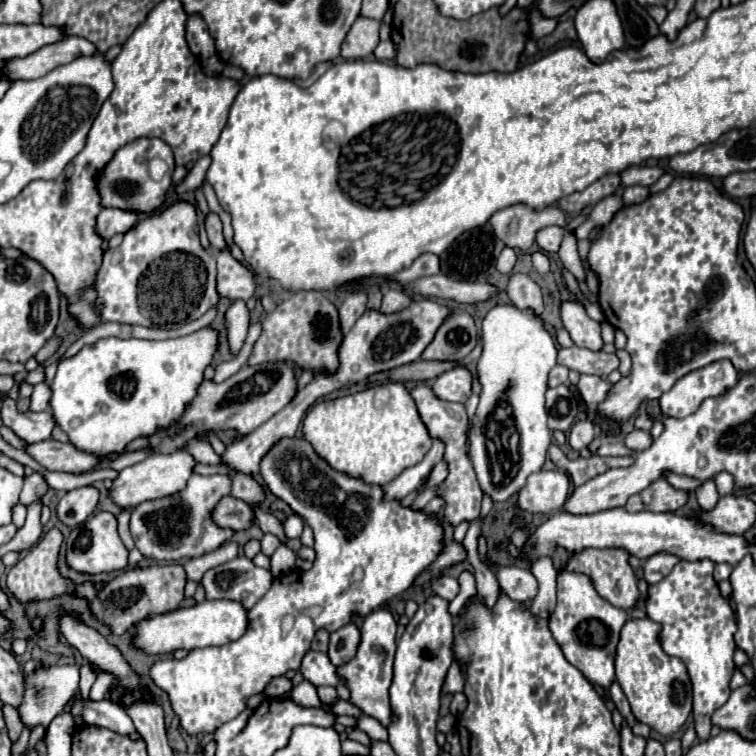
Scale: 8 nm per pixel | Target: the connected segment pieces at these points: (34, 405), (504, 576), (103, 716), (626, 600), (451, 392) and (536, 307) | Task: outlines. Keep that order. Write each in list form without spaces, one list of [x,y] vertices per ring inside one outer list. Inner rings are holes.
[[[38,383],[32,391],[32,397],[30,397],[30,409],[28,411],[46,411],[48,409],[48,399],[50,399],[50,391],[48,391],[48,385],[46,383]]]
[[[494,567],[500,587],[514,601],[532,601],[538,593],[536,577],[524,567]]]
[[[78,699],[78,701],[74,701],[72,715],[82,715],[88,725],[110,729],[110,731],[114,731],[118,735],[130,737],[132,741],[142,739],[140,733],[138,733],[138,729],[134,727],[132,719],[124,713],[124,709],[118,707],[118,705],[114,705],[114,703],[110,703],[108,699],[98,701],[98,703],[94,703],[94,701],[82,703]]]
[[[604,549],[580,551],[580,553],[574,553],[574,557],[570,559],[566,569],[586,573],[596,583],[598,593],[618,609],[630,611],[640,599],[640,591],[638,591],[638,585],[636,585],[636,575],[634,575],[632,567],[628,565],[628,553],[626,551],[604,551]]]
[[[456,367],[456,369],[446,371],[440,377],[436,377],[436,381],[432,381],[430,387],[432,387],[434,395],[442,401],[464,403],[472,393],[470,385],[472,385],[470,371],[464,367]]]
[[[514,273],[510,277],[506,293],[508,293],[510,301],[516,303],[516,307],[532,307],[532,311],[536,311],[536,315],[540,315],[544,311],[540,287],[524,273]]]

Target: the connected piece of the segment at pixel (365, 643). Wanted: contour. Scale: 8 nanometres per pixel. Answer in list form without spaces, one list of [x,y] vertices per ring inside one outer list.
[[[376,609],[364,619],[362,643],[358,647],[356,657],[352,661],[348,661],[344,667],[338,667],[340,675],[346,681],[346,687],[350,689],[350,701],[358,709],[362,709],[362,713],[378,719],[384,727],[388,725],[388,719],[392,719],[388,687],[392,683],[394,653],[396,653],[396,621],[390,611]]]

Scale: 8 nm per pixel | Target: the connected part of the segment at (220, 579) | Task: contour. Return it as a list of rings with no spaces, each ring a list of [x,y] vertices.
[[[236,557],[234,561],[212,567],[200,579],[206,599],[240,599],[248,609],[266,595],[272,581],[270,571],[256,567],[248,557]]]

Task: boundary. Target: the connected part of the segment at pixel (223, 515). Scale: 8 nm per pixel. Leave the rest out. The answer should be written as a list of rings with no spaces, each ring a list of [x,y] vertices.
[[[224,497],[214,511],[214,519],[220,527],[228,527],[234,531],[248,529],[256,523],[256,517],[254,517],[250,505],[246,505],[244,501],[240,501],[236,497]]]

